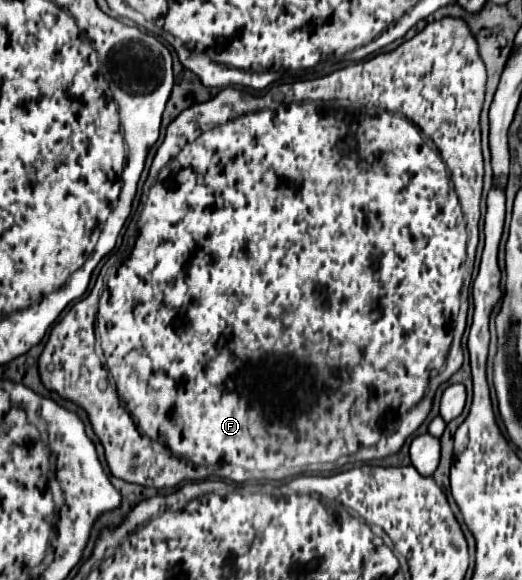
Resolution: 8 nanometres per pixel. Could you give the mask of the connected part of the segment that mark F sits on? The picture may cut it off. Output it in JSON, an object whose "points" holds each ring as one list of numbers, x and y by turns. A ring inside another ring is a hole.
{"points":[[444,17,440,21,428,23,424,31,416,33,412,39,404,41,394,51,374,55,366,61,358,61,356,65,348,65,320,79,274,85,262,97,254,97,246,91,226,87,214,99,192,105,170,123,142,189,140,204,144,207,142,213,134,216,138,217,140,214,140,219,133,218,125,234,126,238,130,238,136,232,134,243,128,245,120,265,114,265,110,269,106,289,103,273,108,271,111,264,107,262,102,268,94,286,98,299,94,299,94,293,88,295,86,301,76,303,68,311,62,323,54,325,38,359,38,371,44,387,48,391,56,391,60,397,76,403,88,413,92,429,106,451,106,463,114,477,156,489,176,487,184,479,204,479,210,475,230,477,232,481,242,483,246,479,256,479,256,471,278,471,278,479,286,479,300,475,306,465,314,463,318,463,314,465,314,469,318,471,332,471,346,463,382,459,400,451,408,435,412,435,422,425,430,411,430,407,416,409,414,405,424,397,424,391,438,389,441,383,448,381,464,361,461,339,466,329,469,308,465,292,466,288,472,285,483,191,480,109,484,103,484,91,486,69,480,59,474,35,470,33,466,21],[330,107,352,107,356,111,356,115,352,117,356,119,330,119],[420,131,434,141,438,155,420,153],[94,321,97,324,96,331,101,337,106,363,102,363,102,359,94,351],[108,375,112,375,116,389,108,389],[410,409,418,413,414,417,416,421,400,421,400,417]]}

